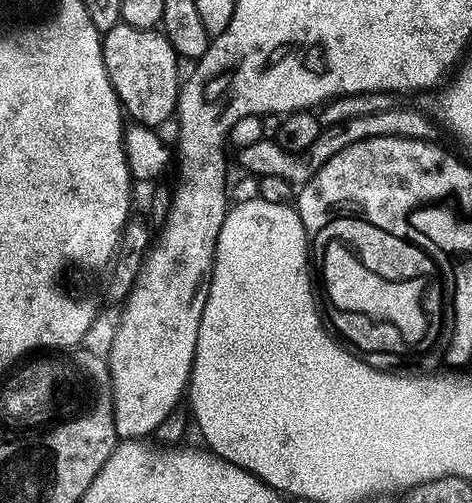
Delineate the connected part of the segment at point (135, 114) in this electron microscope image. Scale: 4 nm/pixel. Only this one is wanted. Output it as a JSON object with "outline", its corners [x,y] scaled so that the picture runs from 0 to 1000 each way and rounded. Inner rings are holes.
{"outline":[[[261,46],[218,68],[220,131],[254,197],[261,223],[290,249],[339,252],[373,223],[381,189],[375,109],[345,64],[294,58]]]}

